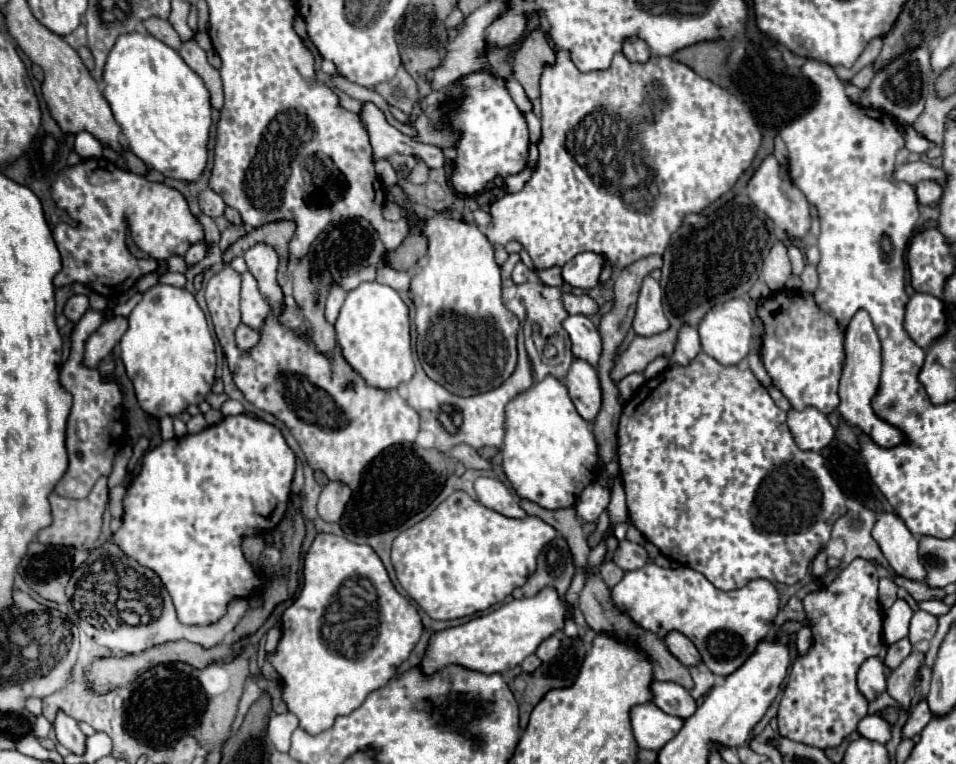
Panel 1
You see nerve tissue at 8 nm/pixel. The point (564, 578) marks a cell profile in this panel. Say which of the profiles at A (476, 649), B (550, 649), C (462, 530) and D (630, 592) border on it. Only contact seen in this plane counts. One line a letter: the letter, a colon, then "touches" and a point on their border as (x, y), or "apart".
A: touches (544, 588)
B: apart
C: touches (536, 562)
D: apart

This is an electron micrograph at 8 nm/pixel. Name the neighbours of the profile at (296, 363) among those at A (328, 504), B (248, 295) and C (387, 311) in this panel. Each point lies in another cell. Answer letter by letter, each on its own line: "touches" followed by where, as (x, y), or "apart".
A: touches (342, 483)
B: touches (263, 296)
C: touches (361, 377)

